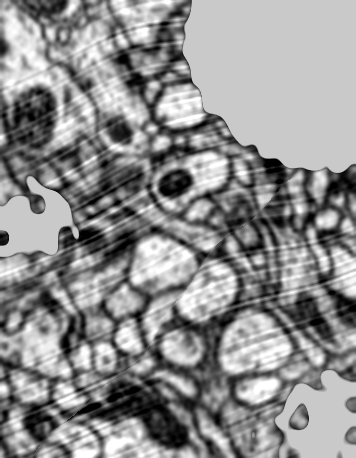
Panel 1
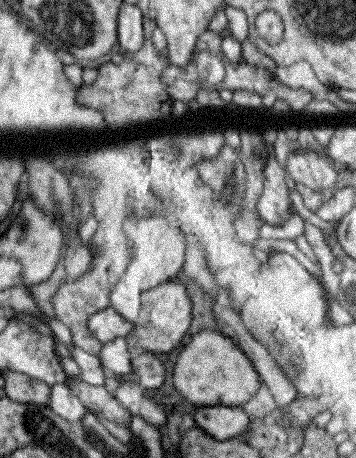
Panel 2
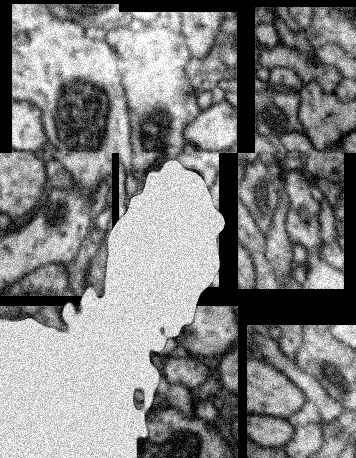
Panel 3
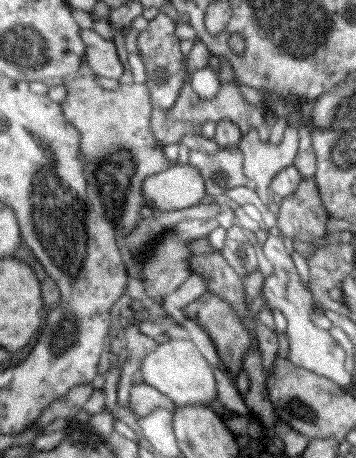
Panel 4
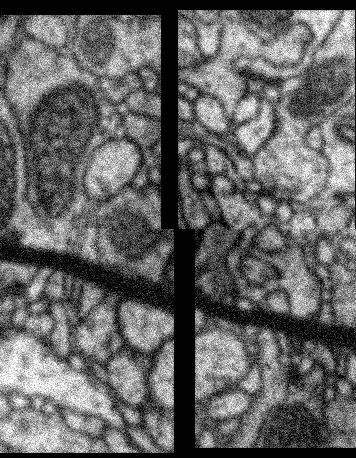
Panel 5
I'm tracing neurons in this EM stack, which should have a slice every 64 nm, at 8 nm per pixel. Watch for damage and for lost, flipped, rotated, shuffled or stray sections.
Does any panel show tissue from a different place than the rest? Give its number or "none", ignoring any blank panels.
none

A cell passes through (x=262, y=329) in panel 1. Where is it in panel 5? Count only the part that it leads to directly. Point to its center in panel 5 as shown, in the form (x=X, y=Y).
(x=207, y=364)

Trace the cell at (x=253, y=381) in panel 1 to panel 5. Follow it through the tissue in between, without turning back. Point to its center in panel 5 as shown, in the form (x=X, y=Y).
(x=223, y=406)

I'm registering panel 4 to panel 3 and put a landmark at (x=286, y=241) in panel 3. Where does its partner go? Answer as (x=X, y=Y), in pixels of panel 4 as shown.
(x=268, y=300)

